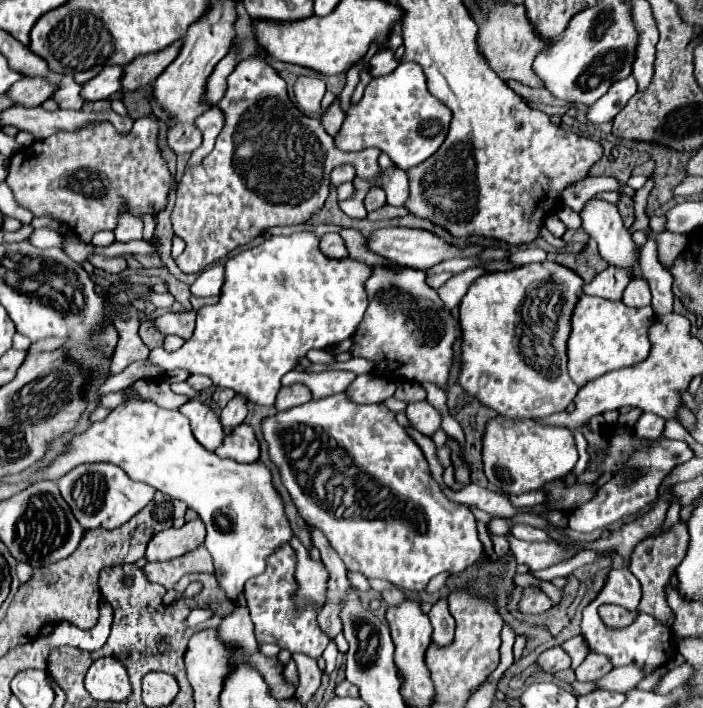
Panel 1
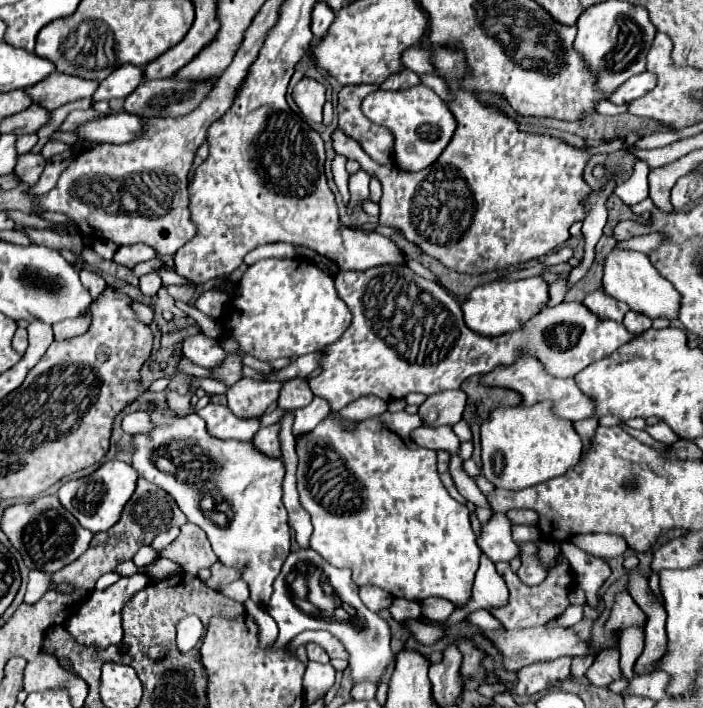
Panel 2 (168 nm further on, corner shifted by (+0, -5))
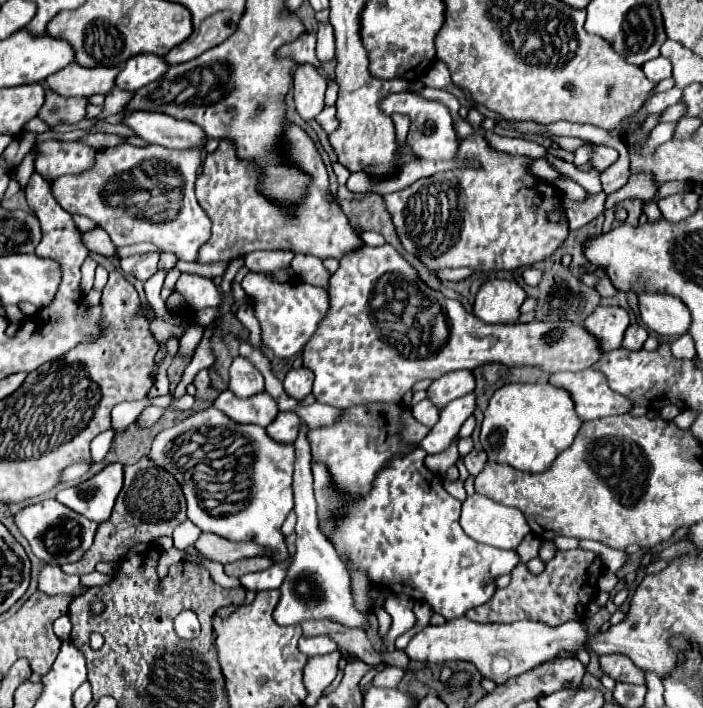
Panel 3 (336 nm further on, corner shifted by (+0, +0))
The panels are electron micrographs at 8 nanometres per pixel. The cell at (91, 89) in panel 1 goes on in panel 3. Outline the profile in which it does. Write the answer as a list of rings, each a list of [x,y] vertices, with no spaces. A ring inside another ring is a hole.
[[[137,54],[127,60],[127,64],[115,80],[115,86],[123,90],[139,90],[145,84],[159,80],[167,70],[169,66],[165,58],[155,54]]]

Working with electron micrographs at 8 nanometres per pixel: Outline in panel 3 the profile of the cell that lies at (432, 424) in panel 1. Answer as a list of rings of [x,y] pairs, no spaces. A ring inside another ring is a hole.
[[[467,370],[447,372],[447,376],[441,376],[439,380],[435,380],[431,384],[427,394],[429,394],[429,400],[437,408],[443,408],[447,402],[473,392],[473,388],[475,388],[475,378],[471,372],[467,372]]]

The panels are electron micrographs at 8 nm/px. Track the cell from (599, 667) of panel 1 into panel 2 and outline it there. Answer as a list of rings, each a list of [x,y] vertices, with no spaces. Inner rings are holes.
[[[607,647],[607,649],[599,651],[595,663],[587,669],[585,675],[593,685],[603,685],[603,687],[607,687],[609,683],[621,679],[619,649],[617,647]]]

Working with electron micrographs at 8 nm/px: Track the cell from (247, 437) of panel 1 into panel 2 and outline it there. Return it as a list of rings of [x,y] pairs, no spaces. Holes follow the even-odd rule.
[[[269,425],[269,427],[263,427],[255,433],[255,437],[251,439],[251,443],[267,457],[273,457],[273,459],[279,459],[281,457],[281,451],[279,451],[279,439],[277,439],[277,433],[279,433],[279,425]]]

